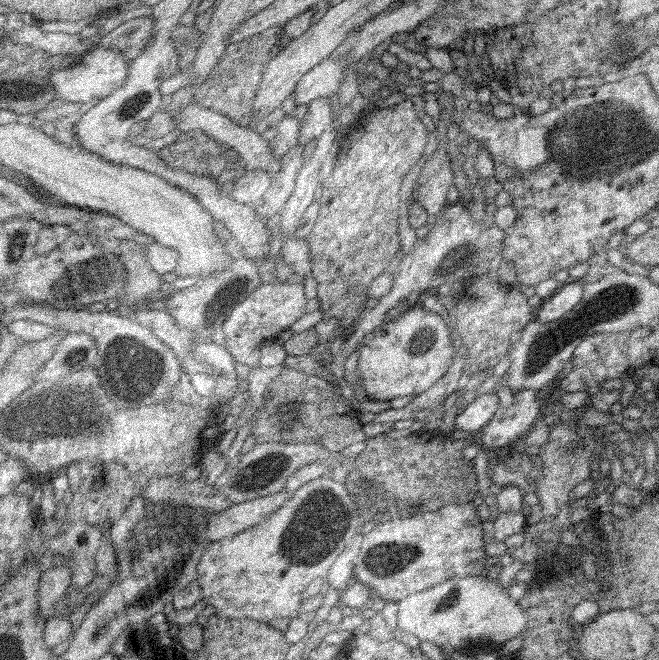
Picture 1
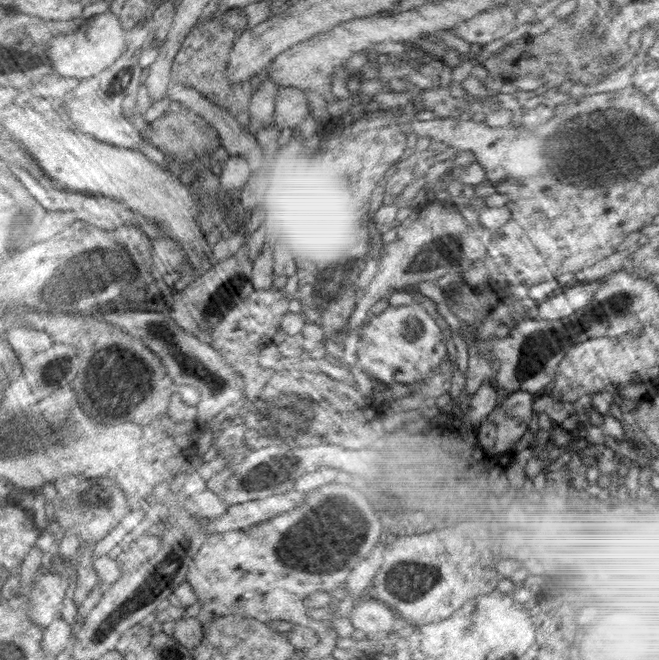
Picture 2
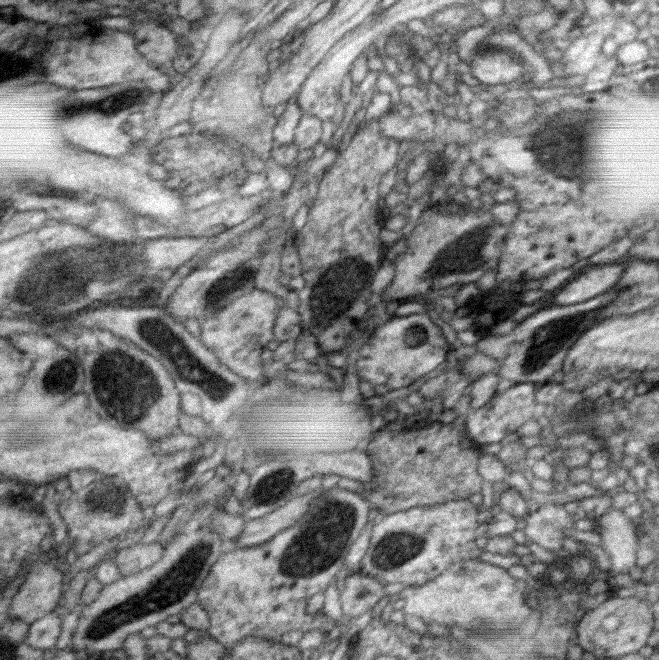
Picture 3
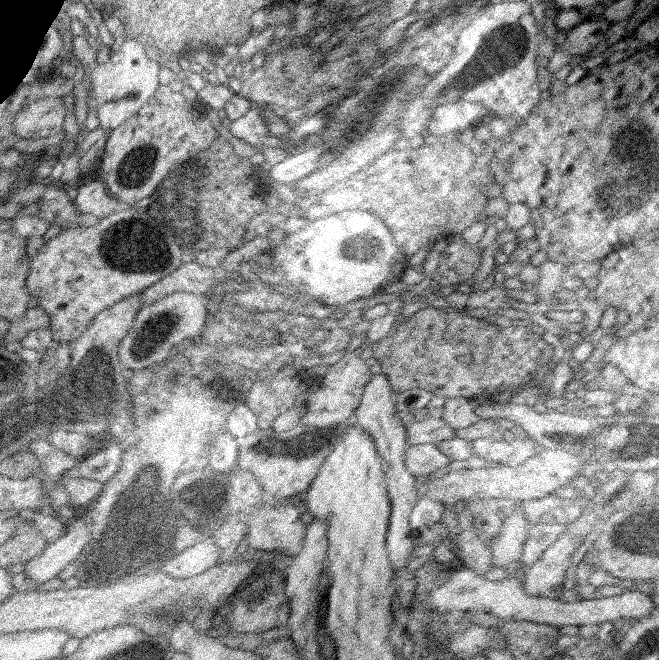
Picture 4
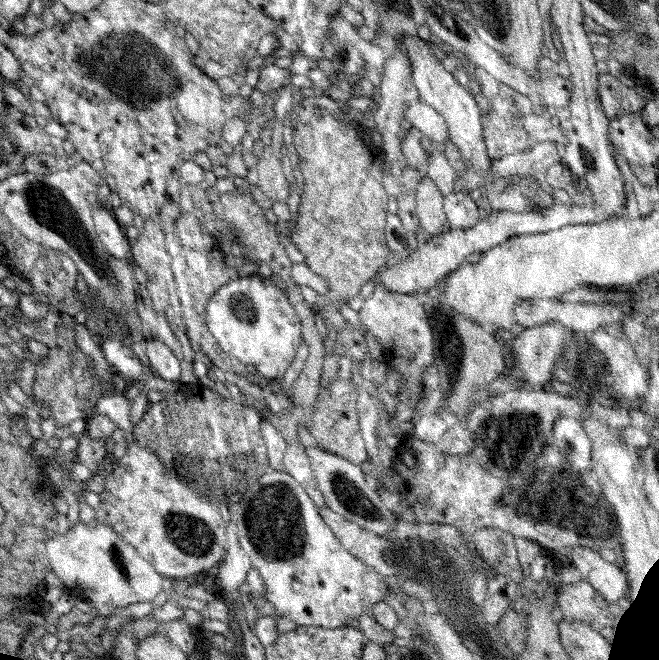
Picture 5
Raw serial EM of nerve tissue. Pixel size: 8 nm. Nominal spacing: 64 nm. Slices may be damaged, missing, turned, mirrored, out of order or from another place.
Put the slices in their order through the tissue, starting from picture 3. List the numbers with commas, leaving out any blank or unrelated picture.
3, 2, 1, 5, 4

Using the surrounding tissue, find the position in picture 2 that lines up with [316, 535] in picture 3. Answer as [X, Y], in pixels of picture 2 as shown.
[318, 533]

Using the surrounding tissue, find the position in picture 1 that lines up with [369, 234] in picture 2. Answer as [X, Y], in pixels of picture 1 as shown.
[398, 231]

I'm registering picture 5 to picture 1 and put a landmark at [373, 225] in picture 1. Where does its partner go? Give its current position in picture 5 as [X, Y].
[327, 225]

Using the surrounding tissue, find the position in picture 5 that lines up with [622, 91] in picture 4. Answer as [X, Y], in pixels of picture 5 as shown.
[65, 82]

